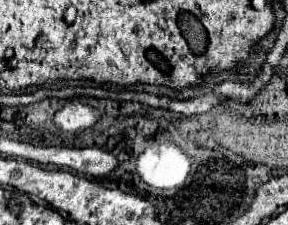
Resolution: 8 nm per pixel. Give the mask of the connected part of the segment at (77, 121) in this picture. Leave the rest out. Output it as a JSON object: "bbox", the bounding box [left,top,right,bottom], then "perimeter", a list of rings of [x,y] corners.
{"bbox":[54,100,98,132],"perimeter":[[[78,100],[68,102],[54,116],[54,124],[66,132],[80,132],[80,130],[92,128],[96,122],[98,122],[98,110],[86,104],[80,104]]]}

